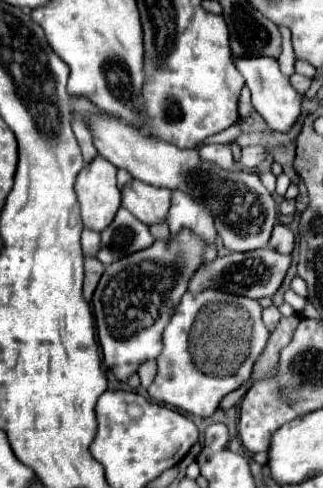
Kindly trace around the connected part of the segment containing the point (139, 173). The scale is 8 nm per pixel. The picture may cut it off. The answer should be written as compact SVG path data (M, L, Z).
M96 116L90 118L90 124L98 154L116 168L128 170L132 178L150 186L180 190L200 200L212 212L216 232L230 252L258 250L268 244L276 222L276 202L260 182L258 174L238 168L224 170L216 162L202 160L196 148L176 148L172 144L160 142L158 138L144 136L140 130L112 118Z

